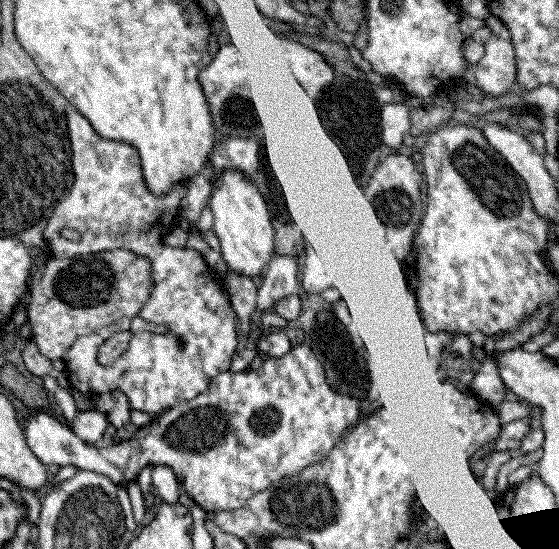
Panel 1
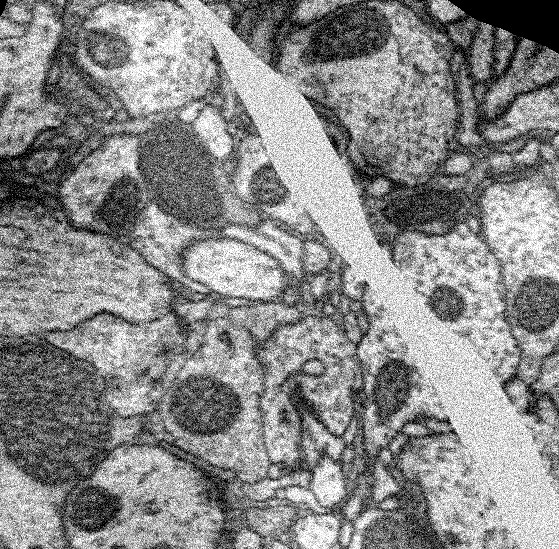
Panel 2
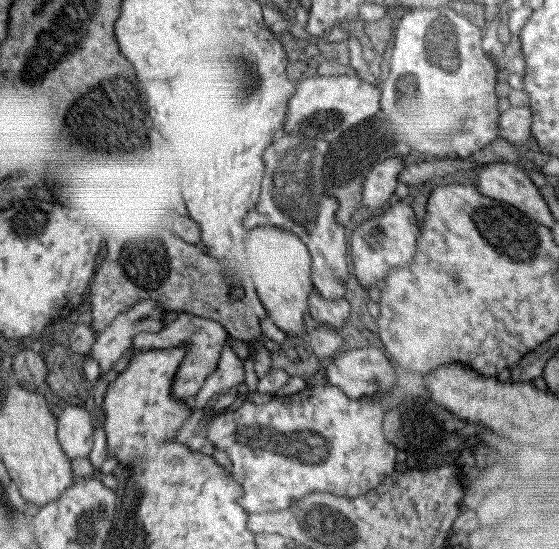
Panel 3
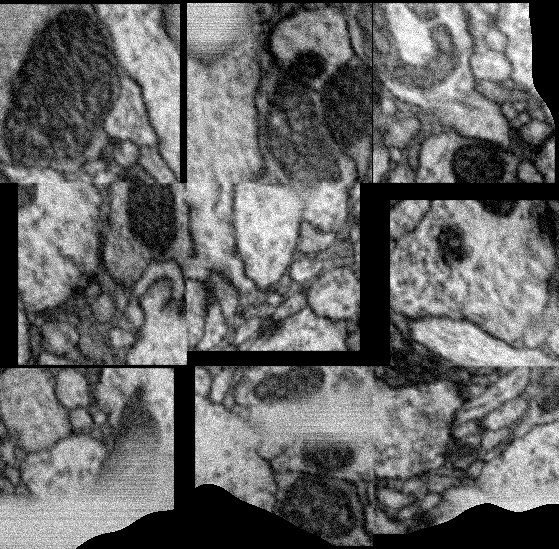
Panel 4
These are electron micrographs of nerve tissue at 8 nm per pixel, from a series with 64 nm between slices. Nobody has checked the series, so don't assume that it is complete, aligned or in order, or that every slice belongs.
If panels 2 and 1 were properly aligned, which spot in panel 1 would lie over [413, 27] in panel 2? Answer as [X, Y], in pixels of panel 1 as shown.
[538, 240]

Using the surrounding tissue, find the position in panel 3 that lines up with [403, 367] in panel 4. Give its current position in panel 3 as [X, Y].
[415, 459]

